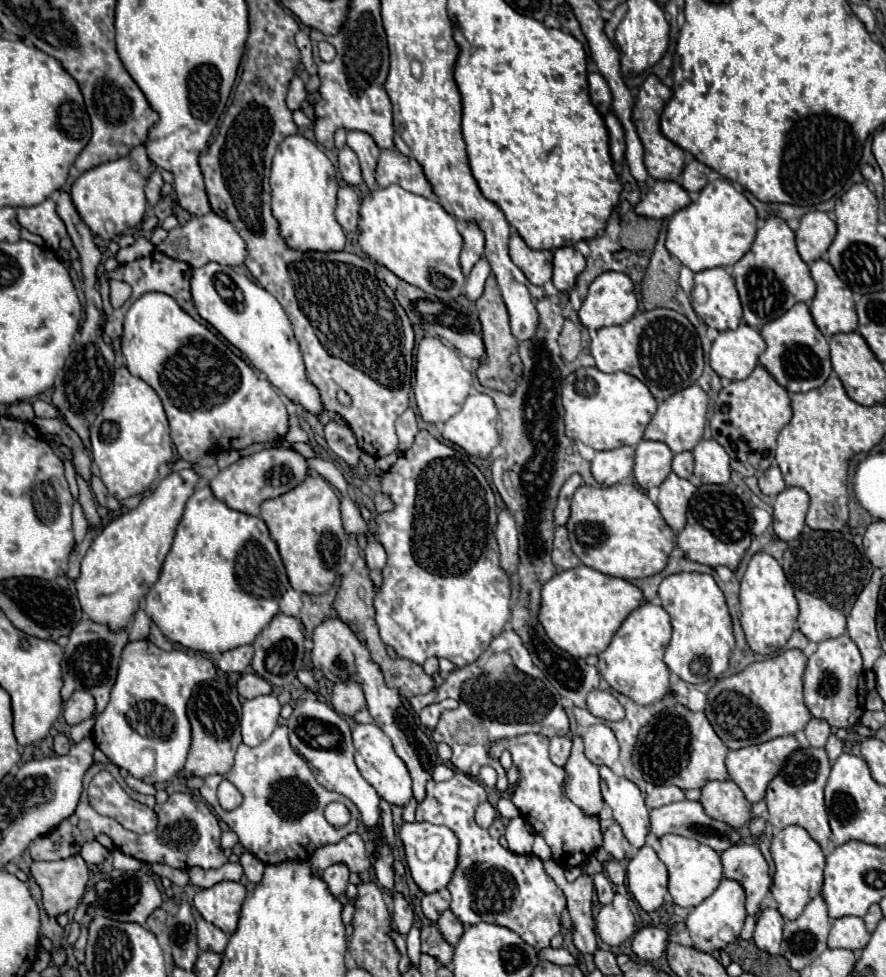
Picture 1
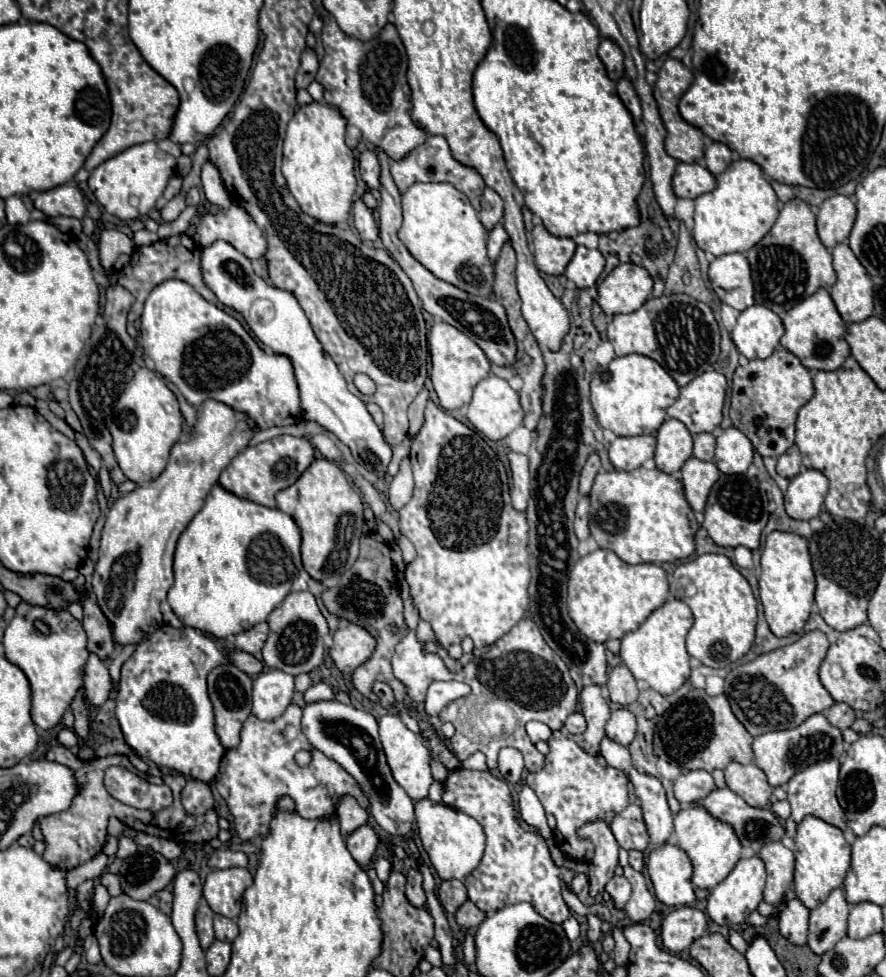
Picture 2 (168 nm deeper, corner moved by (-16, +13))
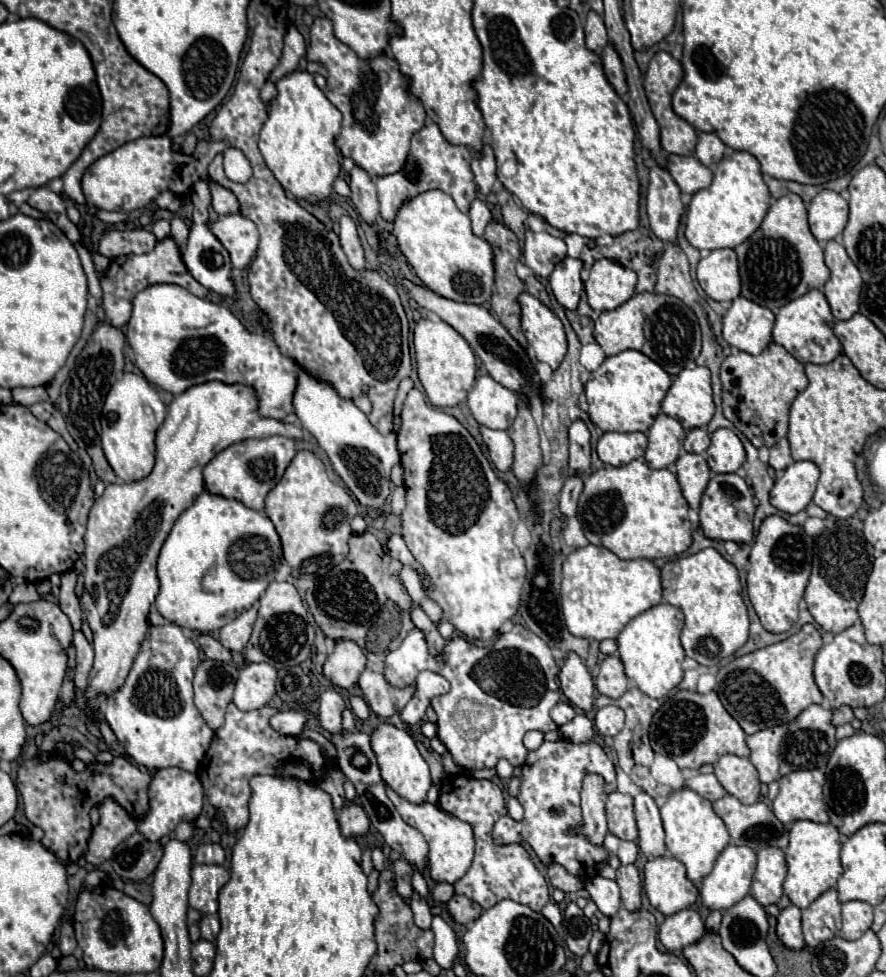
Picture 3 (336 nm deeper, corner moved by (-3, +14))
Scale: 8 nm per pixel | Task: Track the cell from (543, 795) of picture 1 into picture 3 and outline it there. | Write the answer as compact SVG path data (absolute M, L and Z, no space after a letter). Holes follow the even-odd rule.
M567 740L543 742L541 748L527 754L525 764L521 766L521 790L519 790L519 804L525 810L523 822L515 822L513 818L505 816L499 818L493 826L493 838L497 844L521 842L525 840L535 854L541 858L543 864L557 862L565 866L571 874L579 876L581 880L591 880L599 874L599 870L607 864L607 850L595 848L583 836L569 836L567 828L579 824L581 808L579 808L579 792L583 778L587 774L599 774L605 780L607 792L615 792L615 766L607 758L605 750L597 742L587 744L571 744Z

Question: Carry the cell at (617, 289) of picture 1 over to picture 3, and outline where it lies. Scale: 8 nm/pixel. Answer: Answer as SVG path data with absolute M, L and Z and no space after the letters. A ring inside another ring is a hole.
M597 260L585 282L587 302L593 310L605 312L625 304L637 286L637 274L613 260Z

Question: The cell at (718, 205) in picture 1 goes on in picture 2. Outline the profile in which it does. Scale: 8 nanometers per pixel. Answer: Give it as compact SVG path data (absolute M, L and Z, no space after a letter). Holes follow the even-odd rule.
M750 159L732 161L716 179L718 185L714 191L696 197L692 237L702 251L716 257L736 251L744 253L772 229L778 217L778 197L766 181L762 167Z

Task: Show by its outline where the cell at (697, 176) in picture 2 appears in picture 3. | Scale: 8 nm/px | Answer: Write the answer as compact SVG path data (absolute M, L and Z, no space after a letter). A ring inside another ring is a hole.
M669 154L665 166L683 194L695 194L711 184L711 170L699 164L695 156Z

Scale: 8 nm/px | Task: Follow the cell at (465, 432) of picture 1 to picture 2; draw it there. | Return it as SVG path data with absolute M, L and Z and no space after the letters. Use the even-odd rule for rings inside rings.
M488 375L474 389L466 417L488 439L498 441L522 425L524 411L518 393L506 383L506 379Z

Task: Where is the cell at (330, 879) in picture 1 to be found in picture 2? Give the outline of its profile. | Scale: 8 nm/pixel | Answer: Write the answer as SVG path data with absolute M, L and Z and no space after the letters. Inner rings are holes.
M366 823L366 825L360 825L356 831L352 831L350 835L346 835L346 845L348 845L348 851L352 853L352 857L362 867L366 867L378 847L378 835L376 835L374 827L370 823Z

